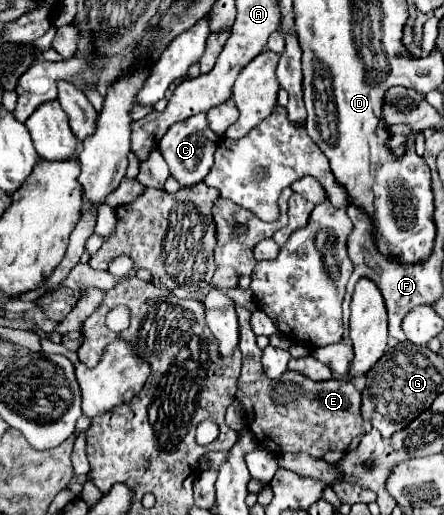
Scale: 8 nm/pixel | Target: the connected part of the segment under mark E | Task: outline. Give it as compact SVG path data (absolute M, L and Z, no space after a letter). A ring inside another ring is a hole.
M236 305L240 321L240 351L242 371L238 377L236 399L246 413L246 427L254 433L260 447L270 449L276 455L306 451L320 459L328 451L346 451L350 441L362 433L360 415L360 391L350 381L310 381L308 377L286 371L280 379L272 381L262 371L262 351L252 347L256 335L250 329L250 311Z

